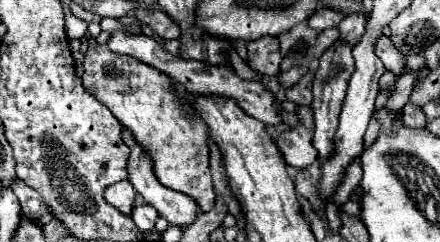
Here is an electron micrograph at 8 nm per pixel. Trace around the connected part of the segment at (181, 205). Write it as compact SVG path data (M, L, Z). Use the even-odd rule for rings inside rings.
M122 128L122 142L130 148L130 156L128 156L128 182L134 186L134 190L140 196L144 196L146 204L154 206L158 210L158 214L162 218L166 218L170 224L174 224L174 226L186 226L186 224L190 224L196 218L198 204L190 196L180 194L180 192L174 192L174 190L166 188L166 186L162 186L158 182L158 178L154 176L154 164L152 164L152 160L148 158L146 150L132 138L132 132L130 130L124 130Z

